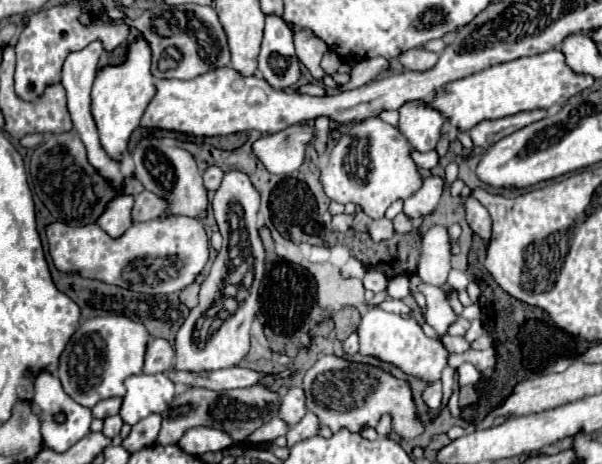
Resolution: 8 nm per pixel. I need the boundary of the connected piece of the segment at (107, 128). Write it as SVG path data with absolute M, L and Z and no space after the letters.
M137 34L135 42L127 44L125 48L125 60L119 64L103 66L97 72L93 84L91 112L99 130L101 146L111 158L123 156L123 152L127 150L129 136L139 126L139 120L153 96L155 96L155 84L151 74L151 46L147 46L147 40L141 34Z

